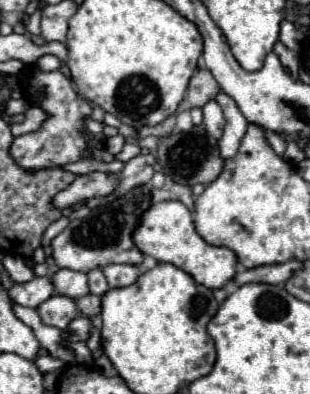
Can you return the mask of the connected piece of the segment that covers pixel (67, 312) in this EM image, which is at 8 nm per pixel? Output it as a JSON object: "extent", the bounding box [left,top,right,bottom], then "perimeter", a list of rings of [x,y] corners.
{"extent":[37,295,79,329],"perimeter":[[[51,295],[51,299],[41,303],[37,307],[37,311],[45,325],[53,325],[59,329],[67,327],[67,323],[71,323],[71,319],[75,319],[75,315],[79,315],[75,301],[67,299],[65,295]]]}

